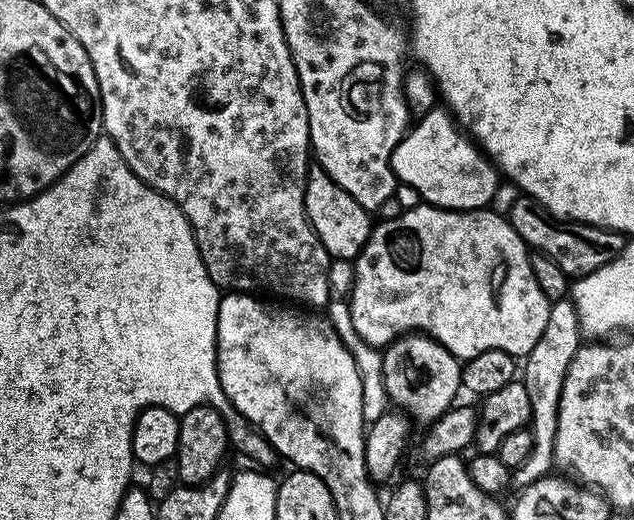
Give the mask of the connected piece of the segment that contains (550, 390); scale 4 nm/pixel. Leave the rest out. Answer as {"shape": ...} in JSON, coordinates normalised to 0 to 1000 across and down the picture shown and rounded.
{"shape":[[[902,575],[875,577],[868,583],[863,627],[850,642],[850,658],[838,665],[825,692],[825,737],[831,765],[838,765],[838,804],[831,817],[841,831],[841,856],[831,888],[825,888],[808,910],[806,923],[817,940],[830,938],[838,927],[855,923],[874,906],[875,827],[882,827],[882,765],[888,758],[888,727],[894,727],[894,704],[916,669],[920,648],[913,627],[913,604]]]}

